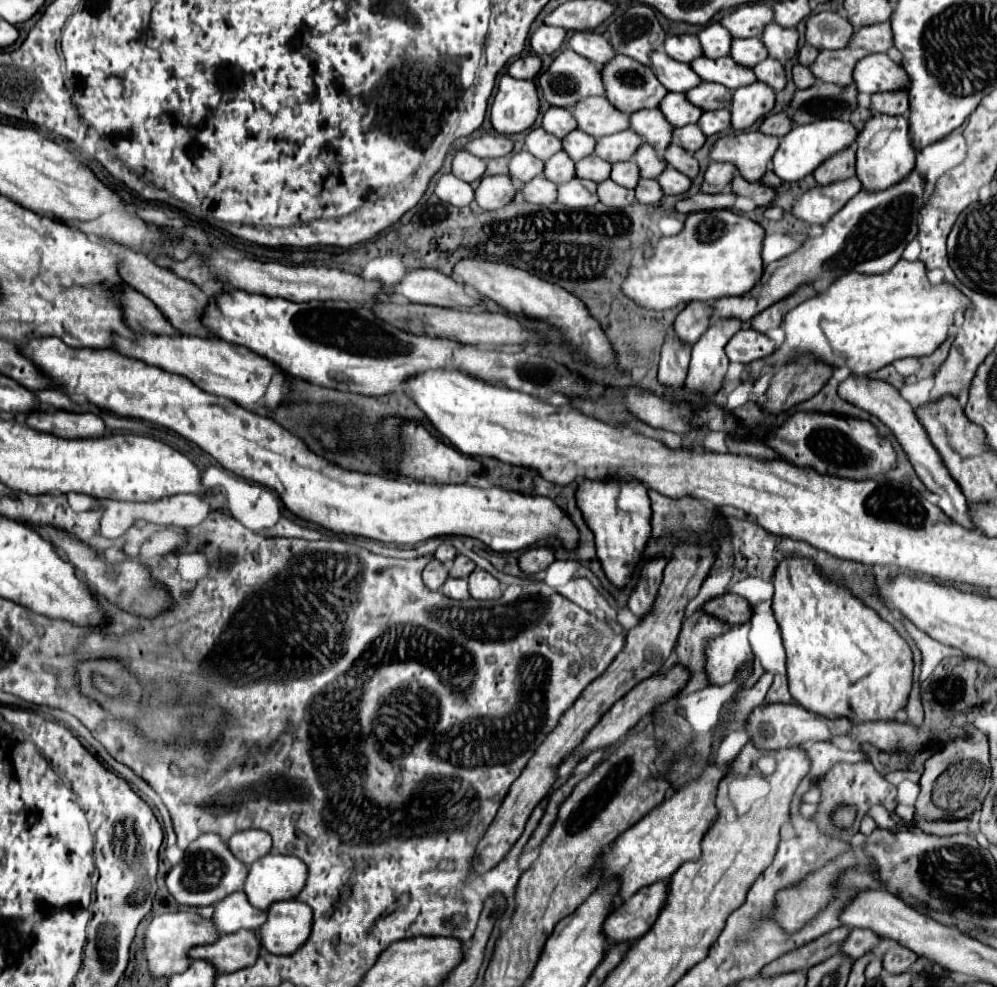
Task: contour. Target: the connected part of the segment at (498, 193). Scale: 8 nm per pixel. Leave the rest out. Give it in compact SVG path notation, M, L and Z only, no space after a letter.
M507 175L483 177L475 189L475 201L481 209L501 209L513 197L515 197L515 187Z

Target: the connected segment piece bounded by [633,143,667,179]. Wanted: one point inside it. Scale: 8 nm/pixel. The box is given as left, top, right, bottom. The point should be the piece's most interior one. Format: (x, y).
(650, 165)

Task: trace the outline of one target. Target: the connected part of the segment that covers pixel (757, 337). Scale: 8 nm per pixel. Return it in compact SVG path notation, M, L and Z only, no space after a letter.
M741 329L731 337L731 341L725 347L729 361L737 361L743 365L747 361L767 357L767 353L773 351L775 351L775 341L763 333L757 333L755 329Z

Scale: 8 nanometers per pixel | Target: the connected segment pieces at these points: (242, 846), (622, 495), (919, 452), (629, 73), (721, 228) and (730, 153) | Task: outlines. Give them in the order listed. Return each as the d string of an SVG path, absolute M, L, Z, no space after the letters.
M245 829L235 833L227 841L231 853L245 865L251 865L259 857L267 855L271 851L271 835L267 831L259 829Z
M579 479L577 481L577 507L583 513L585 523L595 535L595 547L597 547L597 557L605 569L607 579L623 587L631 579L631 555L637 559L641 557L641 551L651 535L651 501L647 495L647 487L637 481L589 481L589 479Z
M847 377L841 385L839 385L839 397L849 401L851 405L859 407L859 409L865 409L869 415L875 415L885 427L889 427L889 431L895 435L895 439L899 441L899 445L903 447L907 459L911 461L917 477L923 481L923 485L939 495L939 507L941 511L951 517L955 523L959 523L961 527L969 529L969 531L979 531L975 527L975 523L971 521L971 515L969 515L969 505L967 505L967 499L963 495L963 491L959 489L957 481L949 475L939 451L935 451L925 427L921 425L915 409L899 395L899 391L895 387L891 387L889 383L885 381L875 381L875 379L869 379L869 377Z
M615 55L603 65L601 79L605 85L605 97L623 113L657 107L667 95L667 89L663 89L647 65L623 55Z
M697 211L687 215L685 227L681 233L671 237L661 237L649 257L643 259L641 267L629 267L627 277L621 281L621 295L631 299L637 307L649 311L673 309L679 303L691 301L715 301L719 297L743 295L747 289L753 289L763 273L761 263L761 243L763 227L751 219L743 219L733 211Z
M747 131L741 135L725 135L715 141L709 157L713 161L733 163L739 175L747 181L761 181L767 171L767 163L775 155L779 139L763 135L759 131Z

